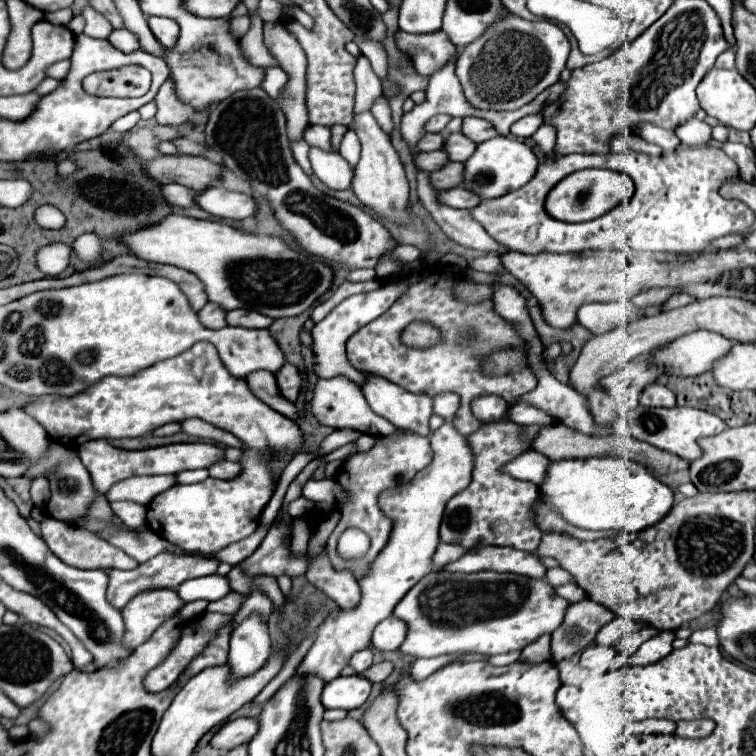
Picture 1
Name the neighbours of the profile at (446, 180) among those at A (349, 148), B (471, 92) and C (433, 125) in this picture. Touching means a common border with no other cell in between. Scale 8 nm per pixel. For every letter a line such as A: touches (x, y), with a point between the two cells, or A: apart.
A: apart
B: apart
C: apart

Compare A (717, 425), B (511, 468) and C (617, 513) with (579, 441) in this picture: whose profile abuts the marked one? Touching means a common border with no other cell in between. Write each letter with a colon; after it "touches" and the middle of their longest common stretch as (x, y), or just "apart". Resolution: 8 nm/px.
A: touches (662, 449)
B: touches (541, 454)
C: touches (604, 456)

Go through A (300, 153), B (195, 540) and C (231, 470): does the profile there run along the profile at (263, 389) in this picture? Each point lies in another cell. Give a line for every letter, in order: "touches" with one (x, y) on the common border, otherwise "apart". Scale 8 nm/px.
A: apart
B: touches (266, 403)
C: apart

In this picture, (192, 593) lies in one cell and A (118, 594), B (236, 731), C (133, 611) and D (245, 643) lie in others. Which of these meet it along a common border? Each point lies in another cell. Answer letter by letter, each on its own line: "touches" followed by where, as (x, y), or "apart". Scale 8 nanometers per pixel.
A: touches (194, 577)
B: apart
C: touches (180, 596)
D: apart

